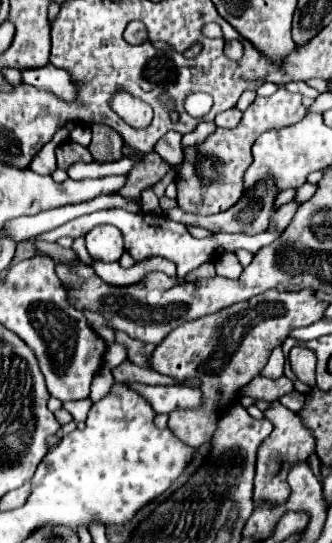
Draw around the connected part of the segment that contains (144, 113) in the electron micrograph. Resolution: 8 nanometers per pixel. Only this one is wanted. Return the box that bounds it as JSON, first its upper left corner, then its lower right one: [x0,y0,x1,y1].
[110,92,152,128]

